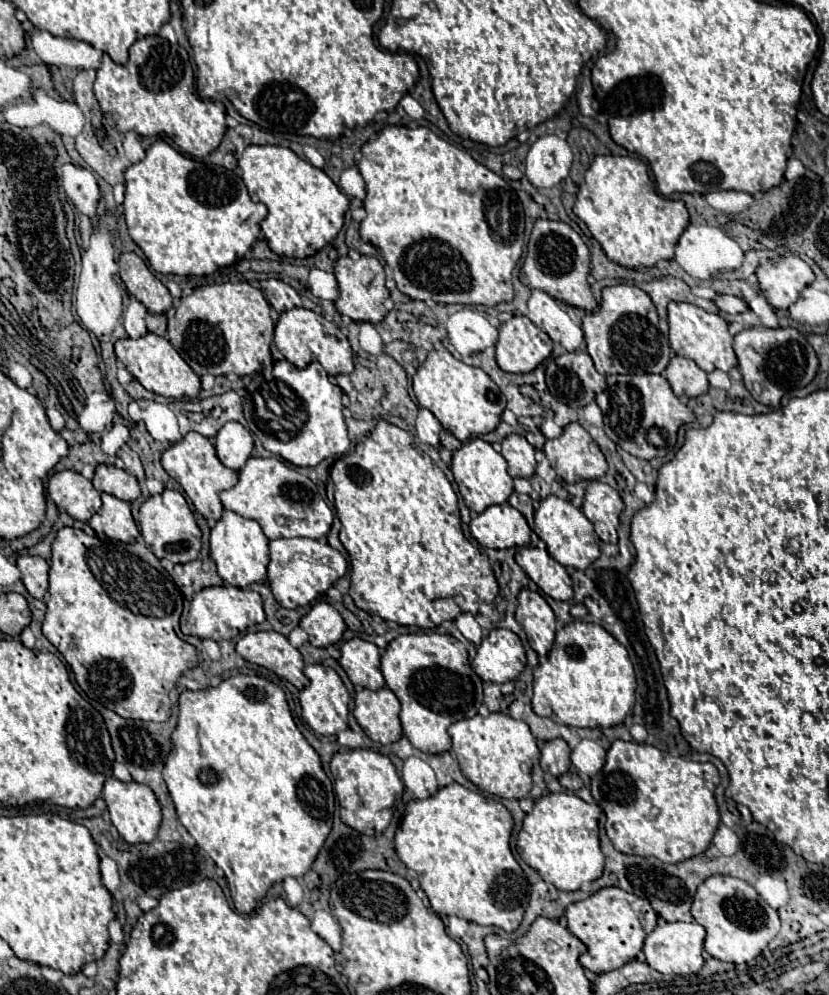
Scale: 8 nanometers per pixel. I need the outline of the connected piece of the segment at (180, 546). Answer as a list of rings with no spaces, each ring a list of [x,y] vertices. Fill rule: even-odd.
[[[163,490],[157,496],[151,496],[139,508],[139,528],[145,538],[147,548],[157,556],[171,560],[173,564],[185,564],[199,556],[201,550],[201,530],[195,522],[191,508],[187,506],[185,498],[175,490]]]

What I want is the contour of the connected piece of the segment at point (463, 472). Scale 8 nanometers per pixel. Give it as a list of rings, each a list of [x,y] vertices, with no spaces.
[[[473,438],[473,440],[465,442],[457,452],[453,452],[451,472],[453,472],[453,478],[457,482],[457,488],[465,500],[467,508],[477,514],[493,504],[507,502],[509,496],[513,494],[513,478],[507,474],[505,458],[499,452],[495,452],[493,446],[481,438]]]

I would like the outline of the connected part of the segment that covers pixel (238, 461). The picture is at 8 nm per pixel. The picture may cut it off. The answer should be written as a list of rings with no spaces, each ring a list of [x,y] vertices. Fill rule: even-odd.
[[[227,422],[215,436],[215,448],[227,468],[241,470],[253,454],[253,436],[239,422]]]

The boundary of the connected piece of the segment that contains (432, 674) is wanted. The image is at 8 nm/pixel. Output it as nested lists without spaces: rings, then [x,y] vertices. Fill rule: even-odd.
[[[404,634],[391,640],[381,658],[381,672],[387,688],[401,702],[403,734],[425,754],[441,754],[451,748],[447,728],[459,720],[477,714],[477,692],[471,676],[465,646],[449,634]]]

